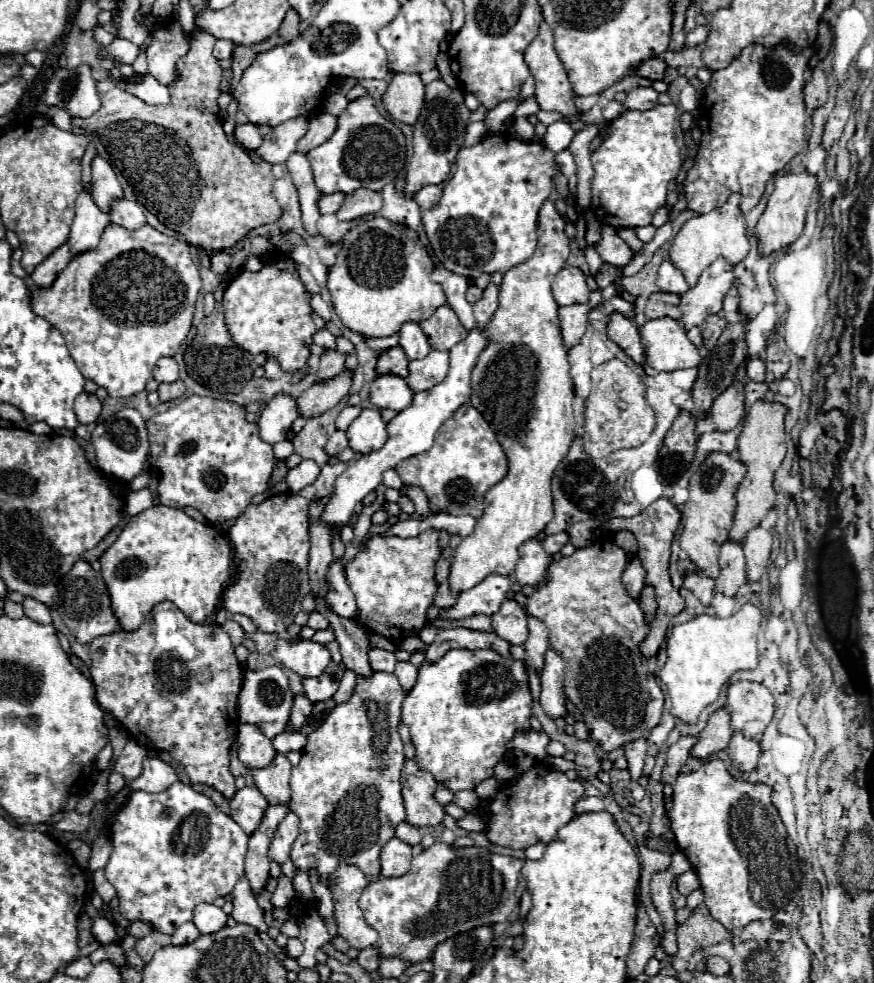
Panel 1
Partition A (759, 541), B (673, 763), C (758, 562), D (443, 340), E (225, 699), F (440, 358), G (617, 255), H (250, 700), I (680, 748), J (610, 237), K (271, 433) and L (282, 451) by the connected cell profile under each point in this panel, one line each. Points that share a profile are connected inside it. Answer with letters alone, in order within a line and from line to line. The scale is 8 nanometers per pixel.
A C
B I
D
E
F
G J
H
K
L

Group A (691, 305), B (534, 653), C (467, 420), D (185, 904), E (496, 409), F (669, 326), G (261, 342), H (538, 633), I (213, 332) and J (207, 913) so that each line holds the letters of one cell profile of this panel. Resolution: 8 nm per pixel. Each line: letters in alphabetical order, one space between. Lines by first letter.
A
B H
C
D
E
F
G
I
J

